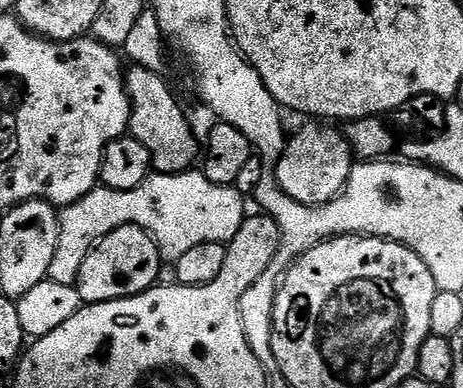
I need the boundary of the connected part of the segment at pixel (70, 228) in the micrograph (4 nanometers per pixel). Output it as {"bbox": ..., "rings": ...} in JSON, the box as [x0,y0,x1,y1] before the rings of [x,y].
{"bbox":[49,169,247,284],"rings":[[[198,169],[180,171],[176,175],[154,173],[131,191],[114,191],[111,187],[95,185],[84,198],[78,199],[68,207],[61,208],[58,216],[58,250],[54,253],[49,278],[55,283],[73,284],[78,278],[74,254],[77,251],[85,253],[91,250],[94,244],[105,237],[109,231],[123,227],[125,223],[132,223],[135,227],[143,228],[150,233],[159,230],[158,235],[156,234],[157,242],[163,248],[164,246],[175,247],[175,252],[178,253],[192,249],[201,243],[229,244],[230,240],[236,237],[243,219],[247,218],[246,203],[247,200],[240,197],[233,186],[208,181]]]}

